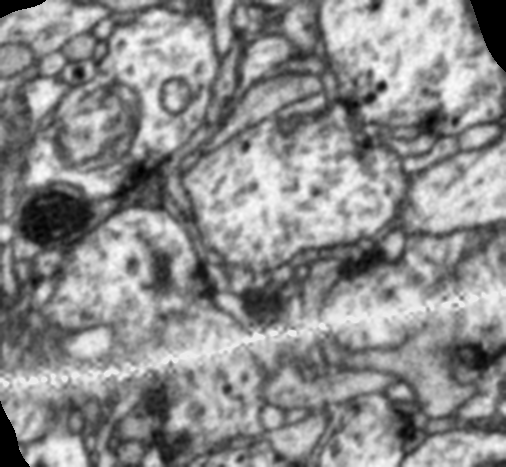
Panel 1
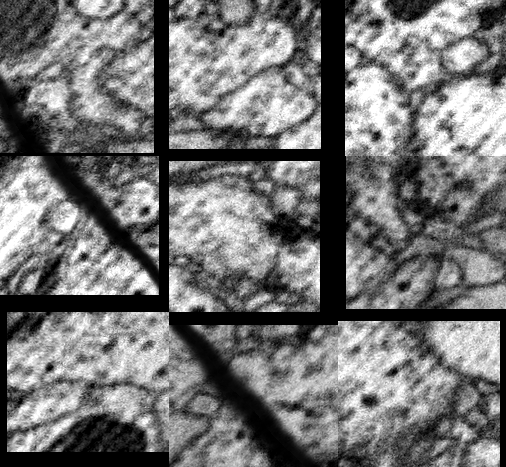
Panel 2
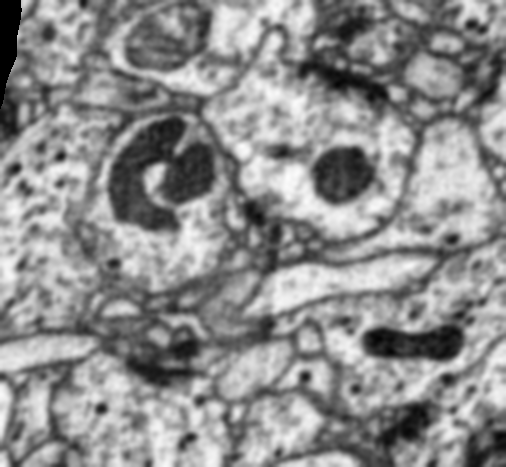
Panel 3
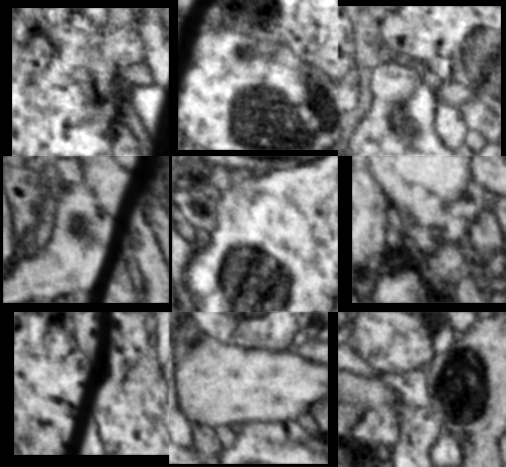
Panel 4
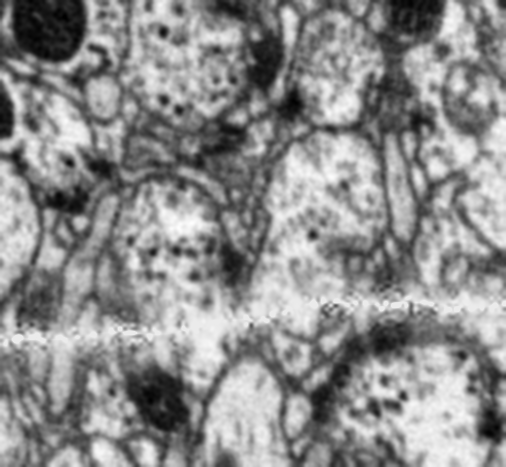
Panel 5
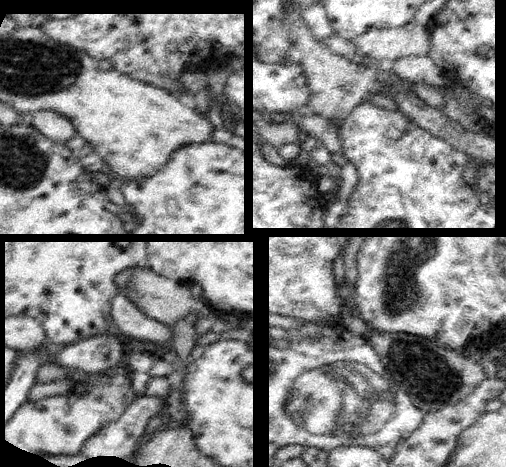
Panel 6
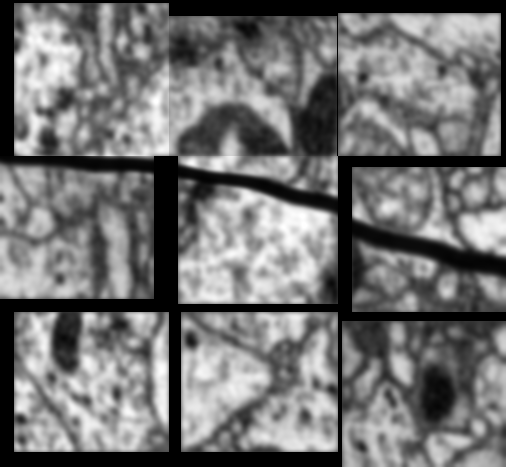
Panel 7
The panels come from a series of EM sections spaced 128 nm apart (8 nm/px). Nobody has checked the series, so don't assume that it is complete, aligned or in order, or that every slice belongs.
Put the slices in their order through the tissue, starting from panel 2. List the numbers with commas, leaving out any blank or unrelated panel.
2, 5, 1, 6, 7, 3, 4

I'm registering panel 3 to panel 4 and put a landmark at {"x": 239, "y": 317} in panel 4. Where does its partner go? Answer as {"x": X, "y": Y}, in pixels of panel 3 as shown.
{"x": 381, "y": 180}

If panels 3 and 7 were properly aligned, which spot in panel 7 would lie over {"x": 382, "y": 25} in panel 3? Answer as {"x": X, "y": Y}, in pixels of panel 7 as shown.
{"x": 383, "y": 340}

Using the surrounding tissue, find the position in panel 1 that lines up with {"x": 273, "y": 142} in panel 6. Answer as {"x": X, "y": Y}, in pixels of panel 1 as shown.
{"x": 308, "y": 272}

